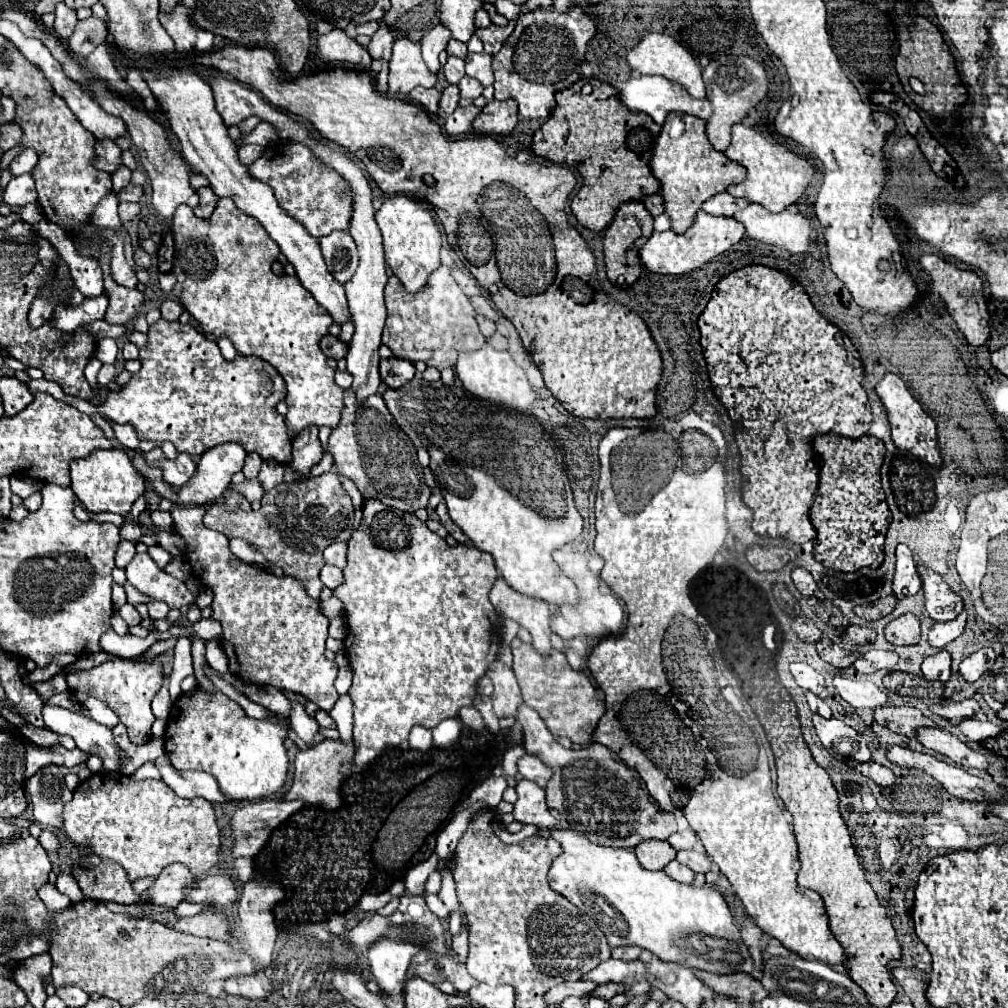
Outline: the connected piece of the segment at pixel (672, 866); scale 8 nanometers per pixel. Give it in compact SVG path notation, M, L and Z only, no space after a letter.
M677 860L669 862L669 866L665 866L663 872L665 872L669 878L673 878L673 880L677 880L677 882L681 882L681 884L691 884L691 882L693 882L693 876L695 876L693 870L689 870L687 866L679 864Z

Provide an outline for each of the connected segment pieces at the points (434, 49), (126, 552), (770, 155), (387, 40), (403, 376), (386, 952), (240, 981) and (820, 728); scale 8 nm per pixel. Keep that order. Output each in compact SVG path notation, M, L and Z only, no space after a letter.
M437 24L435 28L431 28L423 38L421 38L421 52L423 52L423 60L427 64L427 68L431 72L439 72L439 54L445 50L447 42L451 38L451 32L443 26L443 24Z
M121 540L119 542L119 548L117 548L117 556L115 556L115 564L117 568L125 568L135 556L135 544L127 542L127 540Z
M733 124L731 146L725 150L725 156L747 168L747 178L741 184L729 186L727 192L731 196L747 198L749 202L757 202L771 212L781 212L789 204L795 204L801 198L801 194L805 192L805 188L813 176L813 166L805 158L789 152L787 148L783 148L779 144L773 144L771 138L767 138L761 132L757 132L755 128L743 126L743 124Z
M381 26L381 28L371 36L371 42L369 42L369 46L367 46L367 52L371 54L373 60L379 60L379 62L385 60L385 62L389 62L393 42L395 42L395 38L393 38L391 30L385 28L385 26Z
M395 356L381 360L379 370L381 370L381 380L389 388L401 388L405 382L413 380L413 376L415 376L415 366L407 360L401 360Z
M379 940L367 952L369 970L375 976L383 996L401 998L403 982L407 978L407 968L411 964L413 954L419 952L419 946L409 942L395 940Z
M257 976L231 978L225 982L225 992L233 994L233 996L243 996L249 1000L265 1000L267 998L267 990L265 990L261 978L257 978Z
M819 714L813 716L813 724L821 744L841 760L855 758L855 754L857 760L861 762L871 760L871 750L867 746L867 740L855 728L847 726L837 718L829 718L829 720L821 718Z

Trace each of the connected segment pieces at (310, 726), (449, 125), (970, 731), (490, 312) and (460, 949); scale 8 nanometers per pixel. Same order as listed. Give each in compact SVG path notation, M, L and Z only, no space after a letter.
M293 702L293 708L291 708L291 716L289 716L289 724L291 728L295 730L295 734L305 742L305 744L313 744L313 738L315 734L319 732L319 726L315 722L315 718L309 718L305 708L297 702Z
M473 104L467 106L467 108L461 108L461 106L459 106L453 114L447 116L447 120L445 120L445 132L447 132L449 136L459 136L459 134L467 132L467 130L471 128L471 122L475 120L475 116L477 116L479 112L481 112L481 110L475 108Z
M963 720L961 724L961 734L967 738L967 740L973 740L973 742L983 742L985 738L991 738L991 736L997 736L1001 732L1001 726L995 724L995 722L981 722L981 720Z
M473 296L471 298L471 304L473 304L473 308L475 308L477 314L483 314L483 316L487 316L491 320L499 320L499 314L495 312L491 300L487 300L485 296Z
M462 926L459 934L452 937L451 948L459 955L459 963L464 964L469 950L468 931L465 926Z

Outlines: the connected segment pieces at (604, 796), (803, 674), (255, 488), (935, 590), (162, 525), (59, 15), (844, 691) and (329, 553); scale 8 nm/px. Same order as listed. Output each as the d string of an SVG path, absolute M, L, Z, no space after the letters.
M525 704L517 712L517 720L525 732L527 754L541 758L541 762L553 770L553 776L545 786L547 806L565 816L571 828L583 832L591 842L617 848L635 848L641 840L647 838L667 840L673 832L677 832L675 816L663 812L651 800L635 772L615 758L607 746L591 744L579 750L563 748L551 736L539 714Z
M803 662L791 664L791 674L793 674L795 682L797 682L803 690L809 690L809 692L817 694L817 696L823 698L823 700L829 696L823 676L821 676L817 670L813 670L809 664L803 664Z
M253 478L253 480L245 480L243 484L231 484L229 488L237 488L237 490L241 490L249 502L259 500L259 498L263 496L263 488L261 488L261 484L259 484L257 478Z
M917 564L917 572L923 582L927 614L937 622L949 622L949 620L957 618L963 610L961 596L957 592L953 592L949 588L949 584L929 566Z
M153 510L153 512L151 512L151 522L153 522L153 526L159 528L159 530L171 532L171 528L173 528L171 514L169 514L169 512L163 512L163 510Z
M61 2L61 4L57 4L53 32L55 32L59 38L67 40L67 38L69 38L69 34L73 34L75 24L77 24L77 16L75 16L75 12L73 12L71 8L67 8L63 2Z
M835 676L833 684L841 694L841 698L855 708L879 708L887 704L887 694L879 686L875 686L871 680L855 682L849 678Z
M335 542L335 544L331 544L323 550L323 558L325 558L327 564L343 568L347 564L345 562L345 552L347 552L347 544L345 542Z

